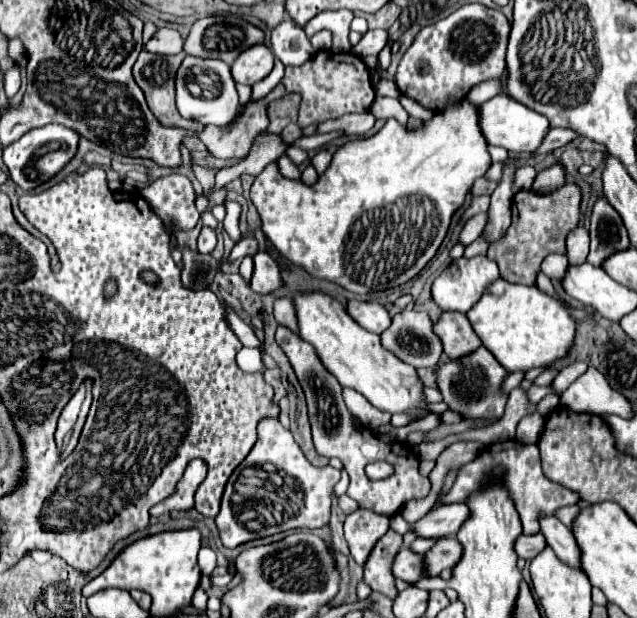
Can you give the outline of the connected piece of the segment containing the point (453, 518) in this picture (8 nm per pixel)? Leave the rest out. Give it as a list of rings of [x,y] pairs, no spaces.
[[[446,504],[432,508],[424,518],[410,524],[400,514],[390,516],[390,528],[398,534],[414,532],[418,538],[442,538],[458,532],[460,524],[464,524],[468,516],[468,508],[464,504]]]

